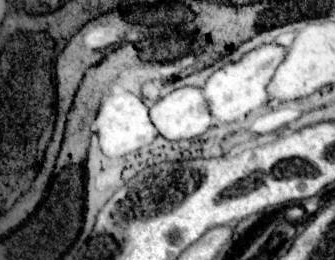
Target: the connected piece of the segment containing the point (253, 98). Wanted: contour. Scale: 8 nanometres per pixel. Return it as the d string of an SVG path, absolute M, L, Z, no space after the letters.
M267 42L243 54L237 62L227 62L219 70L215 70L207 80L207 84L203 86L203 94L211 114L221 122L235 122L239 120L239 116L245 116L257 108L263 108L269 102L267 86L275 70L279 68L279 64L285 60L285 56L287 56L285 46L277 42Z

